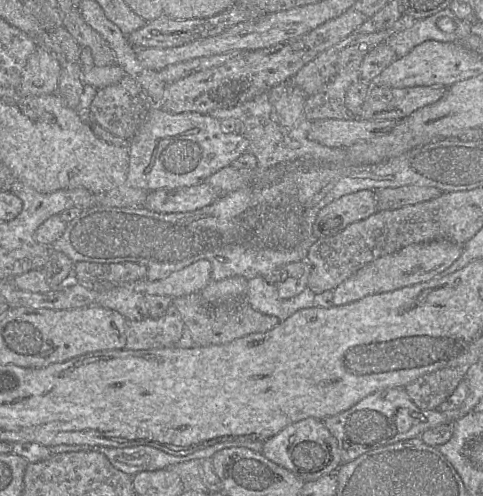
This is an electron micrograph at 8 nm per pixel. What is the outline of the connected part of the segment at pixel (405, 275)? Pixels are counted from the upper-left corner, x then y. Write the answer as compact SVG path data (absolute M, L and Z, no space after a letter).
M434 240L411 244L378 258L366 264L333 290L333 305L341 306L369 295L391 292L429 281L447 269L460 256L462 246L448 240Z

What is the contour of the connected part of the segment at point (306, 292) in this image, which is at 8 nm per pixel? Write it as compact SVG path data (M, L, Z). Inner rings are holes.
M263 277L248 280L247 302L250 306L266 315L285 321L295 312L313 307L315 294L306 287L299 295L290 299L281 299L275 285L268 284Z

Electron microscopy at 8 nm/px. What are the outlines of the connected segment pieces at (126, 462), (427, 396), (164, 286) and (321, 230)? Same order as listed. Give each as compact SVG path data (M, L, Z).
M262 441L222 442L186 456L170 455L148 445L114 448L100 445L60 444L49 448L52 455L79 451L99 452L105 455L116 469L133 476L138 472L165 469L175 464L195 459L211 459L216 452L228 447L247 448L254 452L262 453L263 446L264 442Z
M443 368L417 378L404 390L420 410L435 410L462 381L464 374L465 368Z
M198 260L187 267L173 272L165 279L148 281L140 279L117 285L140 292L177 298L200 293L211 282L212 264L208 260Z
M360 190L340 197L322 208L312 226L317 239L336 235L348 225L378 211L375 191Z

